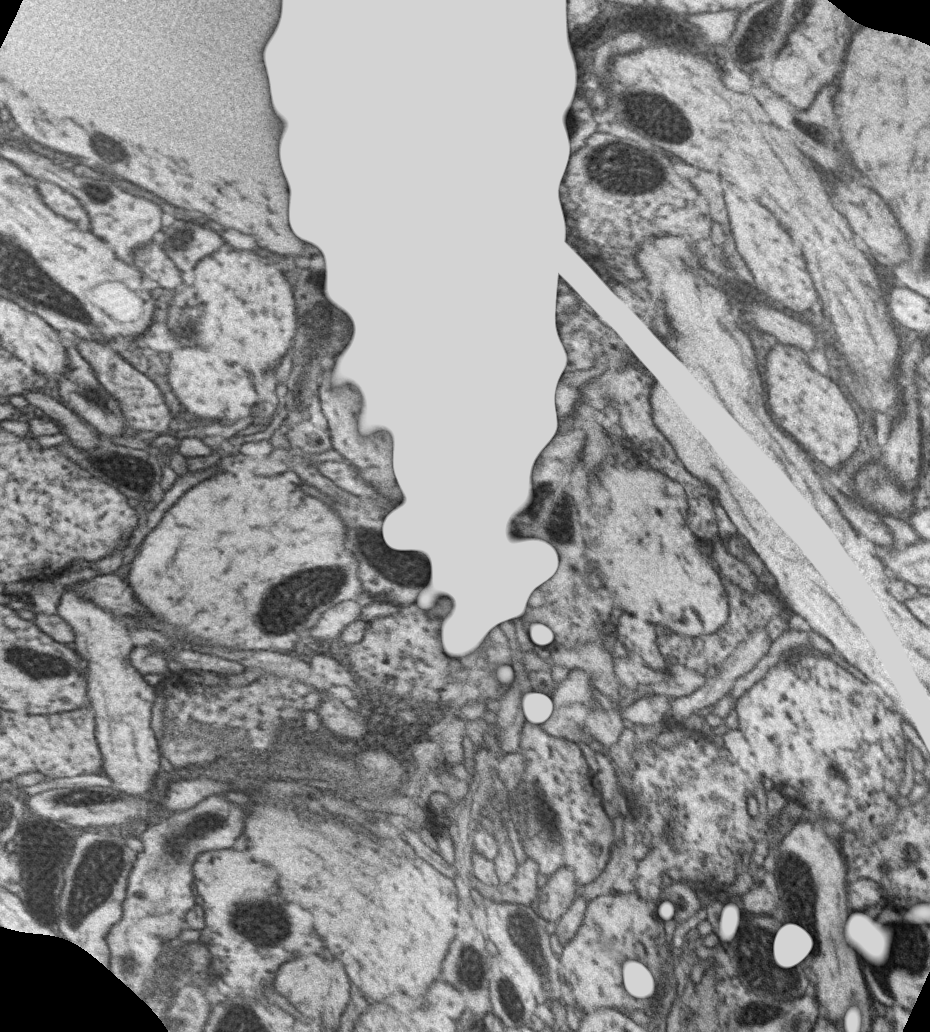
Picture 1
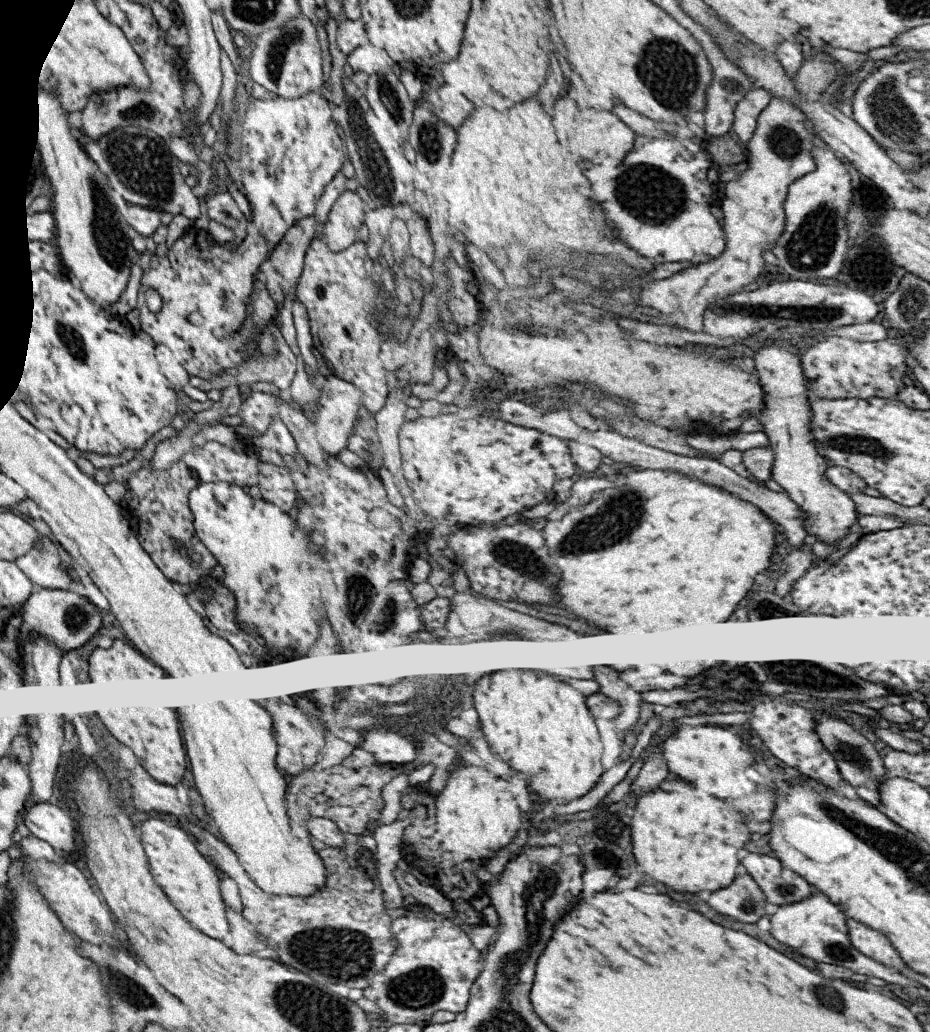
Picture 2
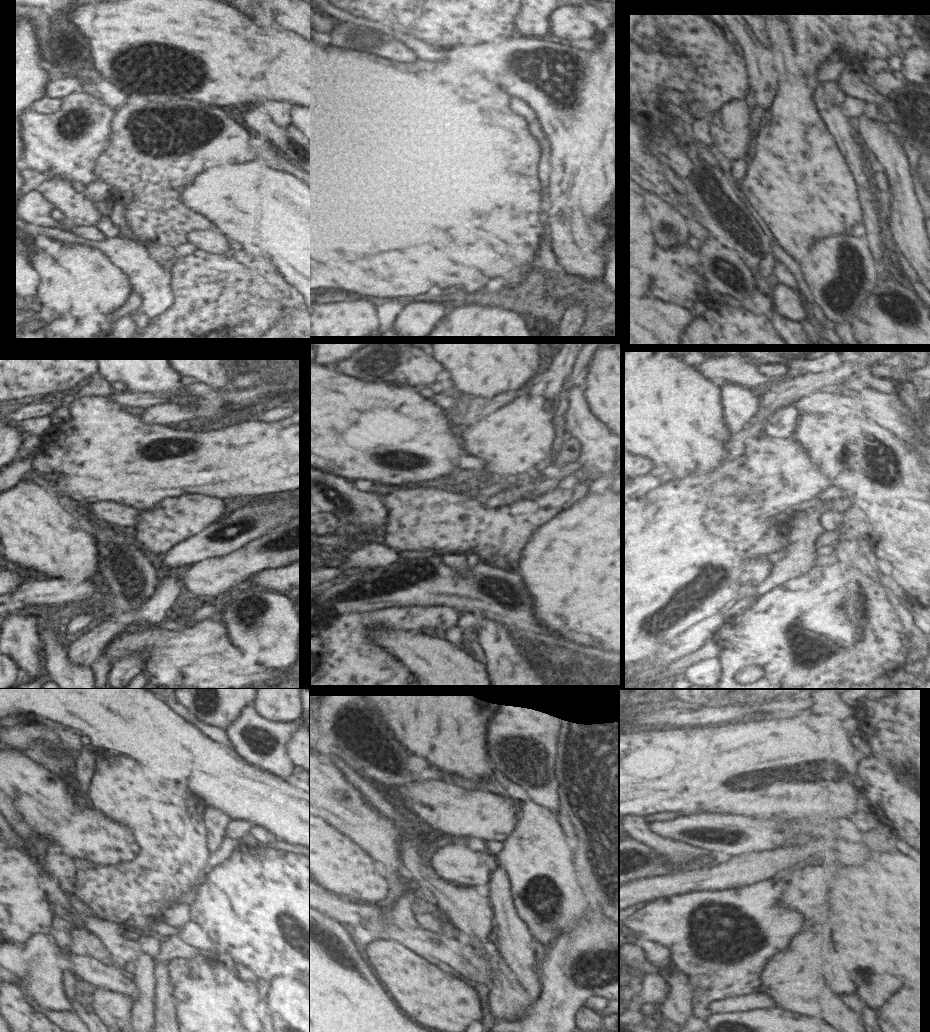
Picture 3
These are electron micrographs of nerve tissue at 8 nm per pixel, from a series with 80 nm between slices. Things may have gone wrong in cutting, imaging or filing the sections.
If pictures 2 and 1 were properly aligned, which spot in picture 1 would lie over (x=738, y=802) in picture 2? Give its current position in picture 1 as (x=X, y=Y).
(x=190, y=337)

